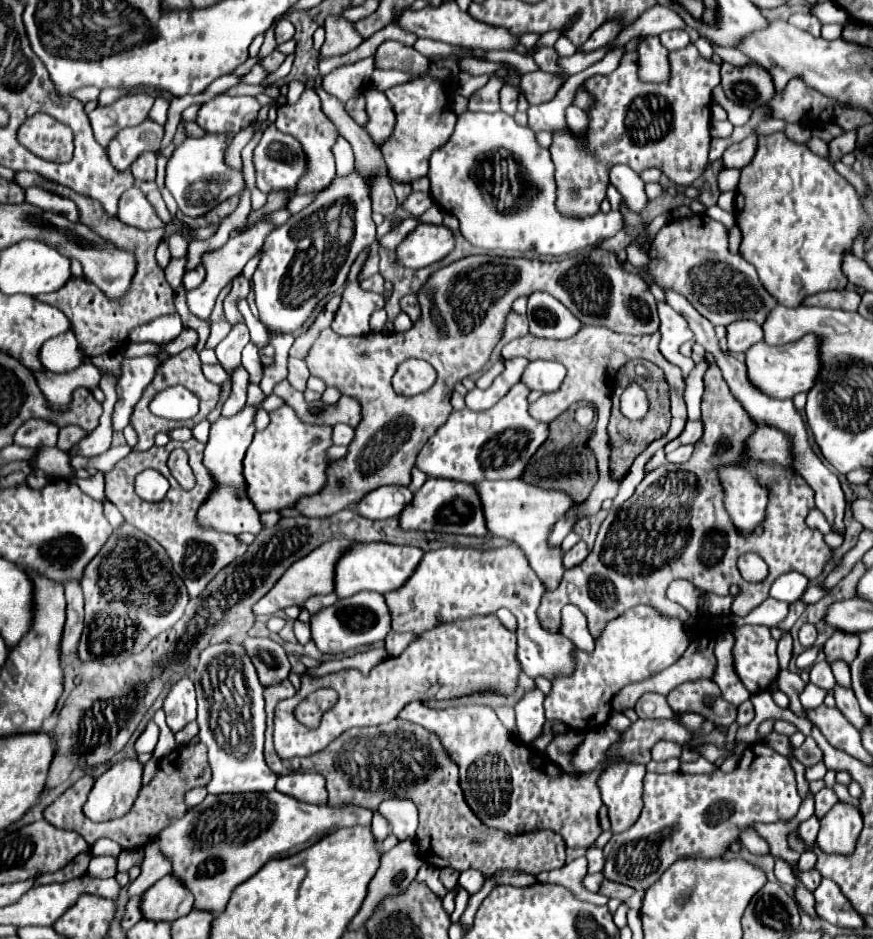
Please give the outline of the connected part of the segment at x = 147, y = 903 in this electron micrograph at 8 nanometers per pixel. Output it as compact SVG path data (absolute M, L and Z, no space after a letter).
M165 875L141 895L139 905L143 919L175 921L193 909L193 897L173 875Z

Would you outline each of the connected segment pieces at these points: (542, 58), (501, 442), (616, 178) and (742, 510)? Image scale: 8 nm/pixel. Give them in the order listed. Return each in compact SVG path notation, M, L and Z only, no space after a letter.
M541 45L541 47L533 49L533 59L535 59L535 63L539 65L541 71L549 71L549 73L557 73L559 71L559 67L555 65L557 53L555 53L553 47L543 47Z
M517 383L491 409L453 411L447 423L439 427L417 455L417 467L427 477L463 483L479 483L483 479L517 479L531 455L549 435L549 425L535 421L527 413L527 395L529 389L523 383Z
M613 167L613 173L609 175L609 179L611 179L611 185L615 185L615 189L623 195L629 211L637 213L647 205L643 181L635 171L631 171L629 167Z
M745 467L719 469L717 475L723 489L723 505L731 517L731 523L743 537L749 537L765 519L765 503L769 501L771 489L761 485L759 477Z

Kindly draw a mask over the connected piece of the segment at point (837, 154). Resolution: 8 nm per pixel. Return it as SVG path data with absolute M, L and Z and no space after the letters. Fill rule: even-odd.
M847 131L843 133L841 137L835 137L831 143L829 143L829 163L835 163L839 161L843 155L851 153L855 149L855 133L853 131Z

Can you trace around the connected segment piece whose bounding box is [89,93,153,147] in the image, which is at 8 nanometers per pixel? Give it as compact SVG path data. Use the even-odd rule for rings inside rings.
M145 93L127 95L107 107L97 107L89 113L93 135L101 147L107 147L109 141L125 127L139 125L153 105L153 99Z

